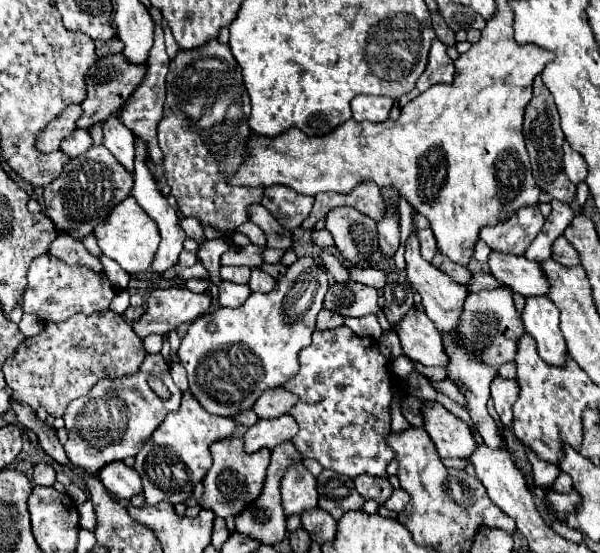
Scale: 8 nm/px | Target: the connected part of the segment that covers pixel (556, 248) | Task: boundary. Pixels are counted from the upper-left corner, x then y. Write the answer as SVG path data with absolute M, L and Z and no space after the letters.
M565 236L557 238L553 242L551 250L553 250L553 260L557 264L563 264L563 266L577 266L579 264L579 254L573 248L573 244L569 244L569 240Z

